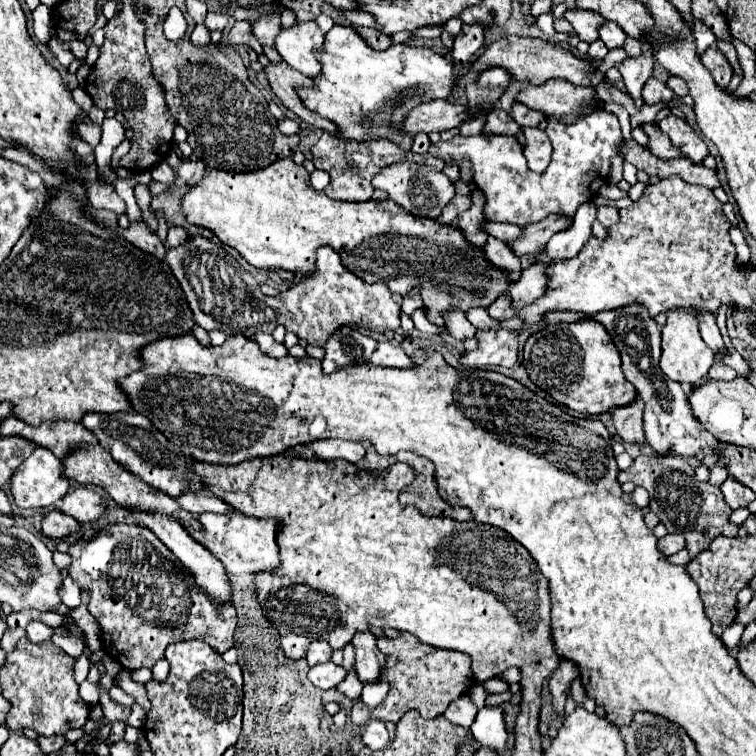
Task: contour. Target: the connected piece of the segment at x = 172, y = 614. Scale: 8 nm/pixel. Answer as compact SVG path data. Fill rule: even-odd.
M111 524L95 534L91 540L79 540L69 548L71 566L67 568L69 576L81 586L91 590L89 612L97 618L101 626L103 650L115 662L119 662L125 670L137 670L141 666L151 668L157 660L165 658L165 648L177 640L205 640L213 650L225 652L233 646L233 632L237 626L235 608L223 608L221 612L213 612L207 596L201 596L193 588L187 572L175 562L171 550L149 530L143 526L129 524Z

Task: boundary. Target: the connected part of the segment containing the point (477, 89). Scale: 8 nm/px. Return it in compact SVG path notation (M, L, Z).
M489 68L485 72L481 72L475 82L467 84L465 94L467 94L469 112L473 118L467 120L465 124L461 124L460 134L473 136L473 134L483 132L487 114L499 102L501 94L509 88L511 82L513 82L513 78L505 68Z

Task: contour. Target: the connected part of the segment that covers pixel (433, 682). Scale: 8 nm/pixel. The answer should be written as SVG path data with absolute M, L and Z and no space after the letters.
M401 634L399 638L377 638L379 650L385 654L385 668L381 672L381 680L389 682L389 694L387 698L375 706L369 708L363 700L353 702L351 718L355 726L365 726L371 720L381 722L399 722L399 718L407 710L419 710L425 718L429 712L445 712L445 708L473 686L475 678L471 672L471 656L465 656L455 650L441 650L423 644L413 634Z

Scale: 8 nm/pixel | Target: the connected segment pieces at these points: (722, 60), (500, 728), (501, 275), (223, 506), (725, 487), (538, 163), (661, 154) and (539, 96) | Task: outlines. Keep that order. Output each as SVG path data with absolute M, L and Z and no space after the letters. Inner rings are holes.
M715 46L707 48L701 54L701 62L713 74L713 78L717 80L717 84L721 84L721 86L727 86L729 84L733 70L731 70L731 64L729 64L729 60L725 58L725 54L721 50L717 50Z
M483 706L477 712L475 722L471 724L471 732L481 748L487 748L495 754L507 750L507 728L505 728L505 712L501 706Z
M285 158L285 160L277 160L275 164L271 164L269 168L261 168L257 172L245 172L245 174L229 174L229 172L221 172L221 170L209 170L209 174L195 186L191 188L191 192L187 192L183 196L183 212L187 216L187 220L191 224L197 224L197 226L203 226L203 228L209 228L213 234L217 234L217 238L223 242L223 244L229 244L231 248L235 248L241 256L245 256L245 260L257 268L265 268L265 270L287 270L287 272L293 272L293 274L299 274L303 278L311 276L315 272L315 252L323 246L331 246L343 260L345 268L351 270L353 274L357 274L361 280L365 282L385 282L389 286L389 290L393 294L401 294L401 296L407 296L409 292L417 290L421 294L421 300L423 300L423 308L427 312L427 318L433 322L433 324L439 324L443 326L445 324L445 318L443 318L443 312L451 310L451 308L457 308L457 310L471 310L471 308L489 308L503 292L509 290L511 286L511 280L509 280L509 274L499 270L499 268L493 268L491 262L487 262L485 258L485 252L483 248L477 248L473 246L461 228L457 226L451 226L451 224L439 224L437 220L433 218L417 218L413 214L407 214L405 210L401 210L395 202L391 200L383 200L383 202L357 202L357 204L351 204L351 202L339 202L339 200L331 200L329 196L325 196L325 192L317 192L311 188L309 184L309 172L305 170L303 164L295 164L293 158Z
M185 494L185 496L179 496L177 500L179 500L179 506L183 510L189 510L193 516L201 516L205 512L219 512L219 514L235 512L227 502L223 502L217 496L189 496L189 494Z
M729 476L721 486L721 492L725 496L725 502L735 510L735 508L741 508L741 506L747 506L749 502L755 500L755 494L751 492L751 488L747 486L741 486L737 480L733 480L733 476Z
M523 128L523 134L527 138L523 152L529 162L529 168L537 174L545 172L547 166L551 164L551 154L553 154L553 146L547 132L541 128Z
M645 124L643 130L649 134L649 152L653 152L657 158L661 160L671 160L671 158L679 158L681 152L677 152L677 148L673 148L671 140L659 132L659 128L655 124Z
M549 80L549 84L543 84L543 86L527 86L525 90L519 92L517 100L527 104L531 110L541 112L545 118L557 118L563 124L573 124L581 120L585 114L591 114L603 108L593 86L577 86L567 80Z

